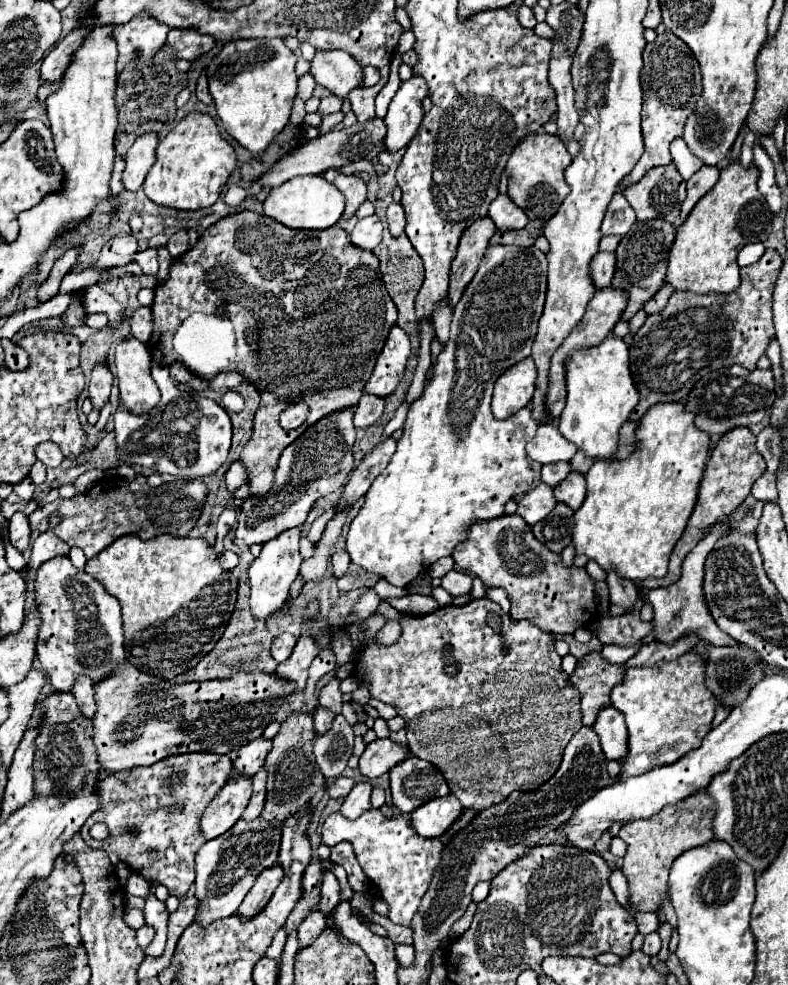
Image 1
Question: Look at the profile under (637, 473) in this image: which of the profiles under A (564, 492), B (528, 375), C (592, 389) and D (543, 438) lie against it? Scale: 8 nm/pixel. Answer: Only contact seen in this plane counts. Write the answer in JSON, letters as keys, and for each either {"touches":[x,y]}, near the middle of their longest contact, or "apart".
{"A":{"touches":[585,493]},"B":"apart","C":{"touches":[603,460]},"D":"apart"}

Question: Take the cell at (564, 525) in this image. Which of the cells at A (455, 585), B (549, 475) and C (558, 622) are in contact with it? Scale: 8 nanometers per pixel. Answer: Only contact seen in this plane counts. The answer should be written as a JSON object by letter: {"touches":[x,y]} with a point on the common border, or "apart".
{"A":"apart","B":"apart","C":{"touches":[542,542]}}

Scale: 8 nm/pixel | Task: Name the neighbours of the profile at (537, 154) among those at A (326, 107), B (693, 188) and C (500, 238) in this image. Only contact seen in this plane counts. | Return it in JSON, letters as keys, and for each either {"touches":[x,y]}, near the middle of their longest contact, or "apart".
{"A":"apart","B":"apart","C":{"touches":[537,219]}}

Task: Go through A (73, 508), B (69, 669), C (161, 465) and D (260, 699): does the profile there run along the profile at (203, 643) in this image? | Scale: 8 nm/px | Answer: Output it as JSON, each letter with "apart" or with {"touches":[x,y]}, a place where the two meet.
{"A":{"touches":[139,538]},"B":{"touches":[120,610]},"C":"apart","D":{"touches":[148,674]}}

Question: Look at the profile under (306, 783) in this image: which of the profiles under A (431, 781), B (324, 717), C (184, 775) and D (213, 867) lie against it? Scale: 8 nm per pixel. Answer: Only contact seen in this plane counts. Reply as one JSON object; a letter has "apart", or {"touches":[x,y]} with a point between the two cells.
{"A":"apart","B":{"touches":[313,723]},"C":"apart","D":{"touches":[270,822]}}

